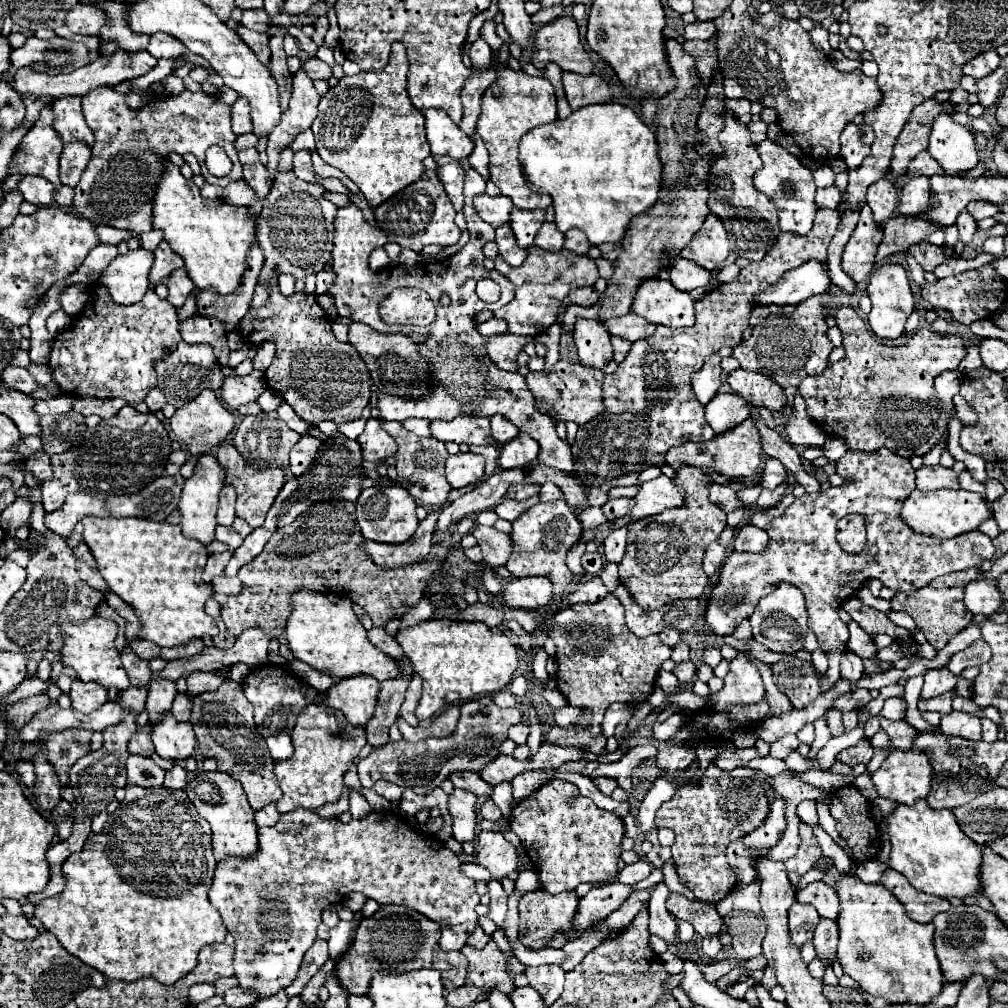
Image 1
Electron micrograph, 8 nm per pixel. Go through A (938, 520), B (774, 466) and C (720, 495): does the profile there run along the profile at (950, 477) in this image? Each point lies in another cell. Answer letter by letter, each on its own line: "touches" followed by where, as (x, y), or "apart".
A: touches (935, 489)
B: apart
C: apart

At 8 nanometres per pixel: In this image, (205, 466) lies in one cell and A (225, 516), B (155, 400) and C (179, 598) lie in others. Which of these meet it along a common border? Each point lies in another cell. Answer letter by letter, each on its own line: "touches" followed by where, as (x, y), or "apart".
A: touches (217, 504)
B: apart
C: touches (190, 539)

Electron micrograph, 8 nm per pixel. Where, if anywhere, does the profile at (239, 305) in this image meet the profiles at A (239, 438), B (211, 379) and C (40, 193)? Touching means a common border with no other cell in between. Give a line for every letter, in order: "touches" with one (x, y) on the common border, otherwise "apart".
A: apart
B: apart
C: apart

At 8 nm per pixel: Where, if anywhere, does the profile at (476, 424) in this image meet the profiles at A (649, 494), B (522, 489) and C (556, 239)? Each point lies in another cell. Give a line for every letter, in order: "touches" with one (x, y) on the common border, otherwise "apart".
A: apart
B: apart
C: apart

